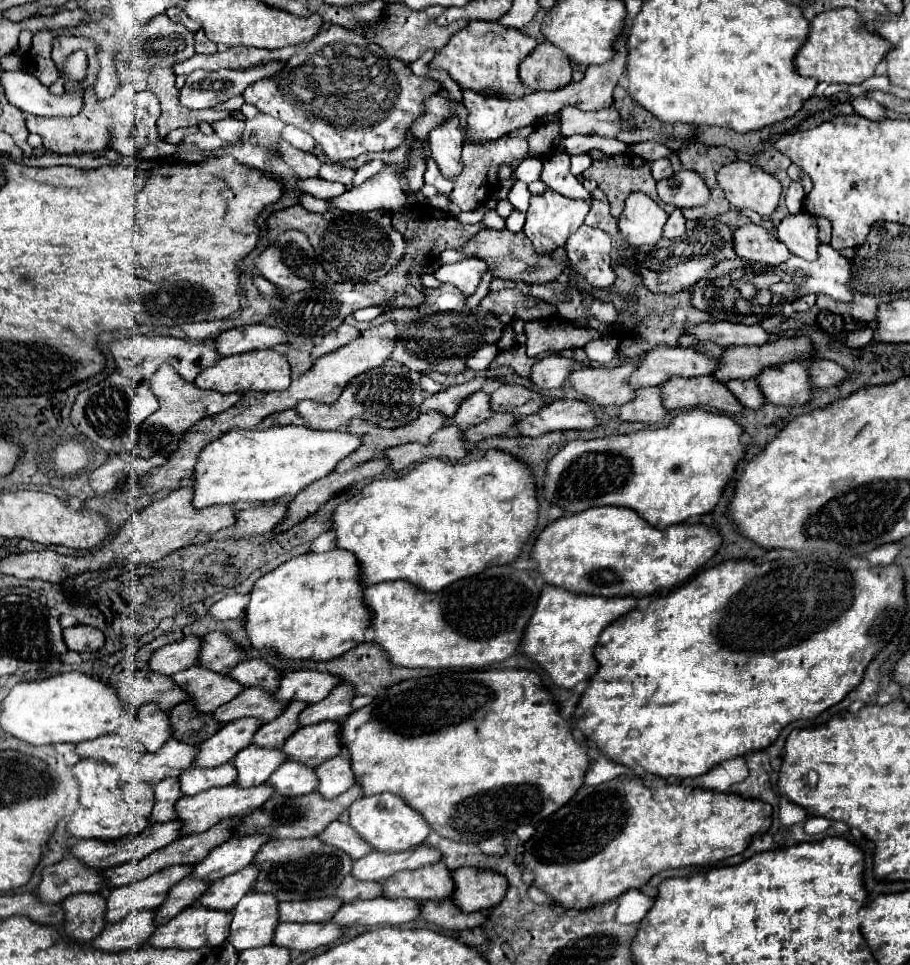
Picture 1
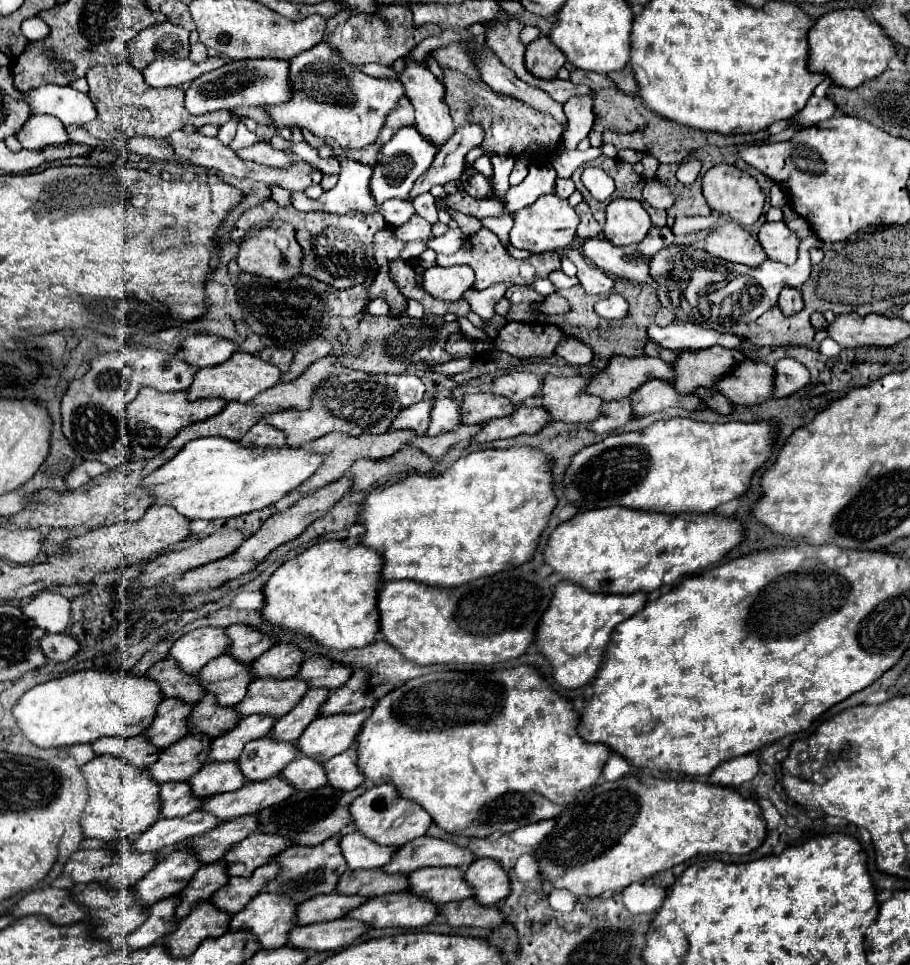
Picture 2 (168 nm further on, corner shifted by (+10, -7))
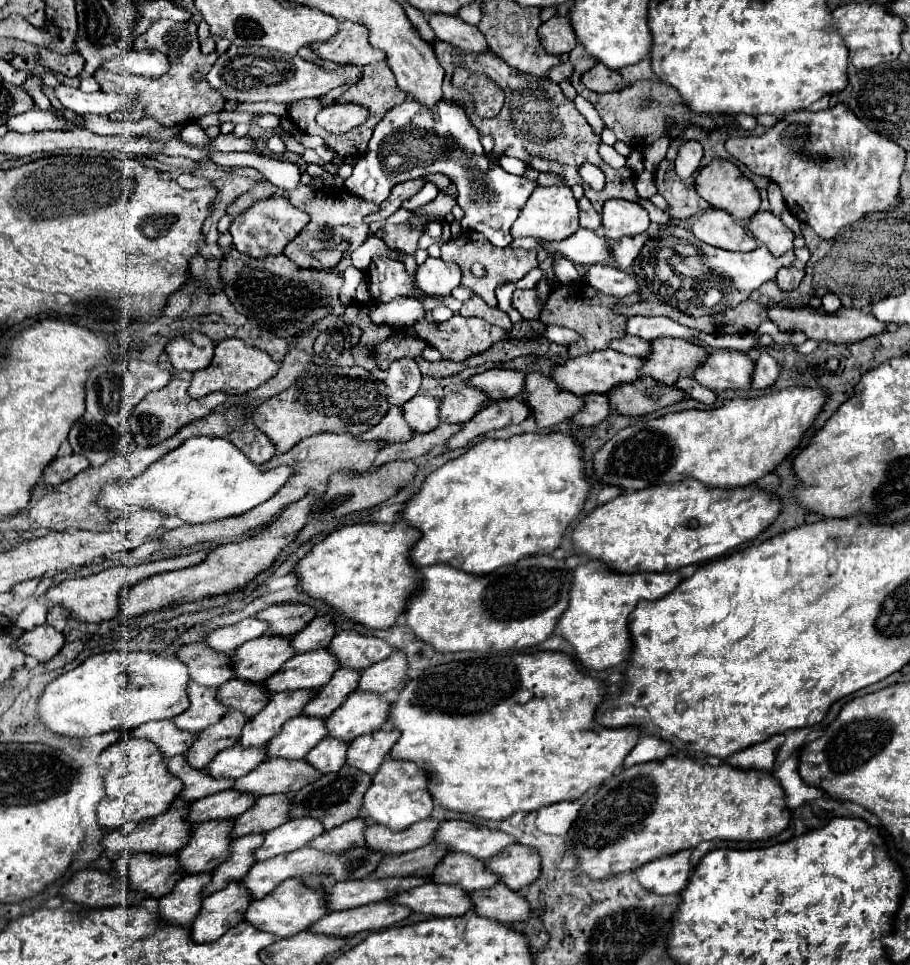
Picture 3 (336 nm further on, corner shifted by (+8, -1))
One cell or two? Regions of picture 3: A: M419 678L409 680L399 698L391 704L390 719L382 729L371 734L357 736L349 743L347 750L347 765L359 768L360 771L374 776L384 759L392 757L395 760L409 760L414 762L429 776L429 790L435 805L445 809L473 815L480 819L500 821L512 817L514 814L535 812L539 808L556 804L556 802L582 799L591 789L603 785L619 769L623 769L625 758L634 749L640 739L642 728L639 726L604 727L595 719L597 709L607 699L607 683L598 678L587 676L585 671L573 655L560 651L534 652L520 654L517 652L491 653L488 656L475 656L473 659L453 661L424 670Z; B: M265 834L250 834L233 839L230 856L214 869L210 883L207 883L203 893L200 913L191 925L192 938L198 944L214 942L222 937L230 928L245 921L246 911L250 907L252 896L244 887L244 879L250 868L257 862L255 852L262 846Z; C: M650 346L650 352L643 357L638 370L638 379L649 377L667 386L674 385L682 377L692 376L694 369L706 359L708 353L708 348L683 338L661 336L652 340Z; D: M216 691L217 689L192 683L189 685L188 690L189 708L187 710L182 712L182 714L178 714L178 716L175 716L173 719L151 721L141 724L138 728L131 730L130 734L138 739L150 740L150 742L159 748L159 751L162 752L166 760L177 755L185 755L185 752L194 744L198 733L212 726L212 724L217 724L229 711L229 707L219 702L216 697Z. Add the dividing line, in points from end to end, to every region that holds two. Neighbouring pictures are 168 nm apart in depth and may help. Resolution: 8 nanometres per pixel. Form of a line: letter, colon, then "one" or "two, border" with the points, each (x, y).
A: two, border (386, 726), (393, 726), (400, 734), (391, 747), (389, 756)
B: two, border (240, 881), (234, 880), (203, 897)
C: one
D: two, border (173, 719), (172, 721), (177, 727), (197, 734)

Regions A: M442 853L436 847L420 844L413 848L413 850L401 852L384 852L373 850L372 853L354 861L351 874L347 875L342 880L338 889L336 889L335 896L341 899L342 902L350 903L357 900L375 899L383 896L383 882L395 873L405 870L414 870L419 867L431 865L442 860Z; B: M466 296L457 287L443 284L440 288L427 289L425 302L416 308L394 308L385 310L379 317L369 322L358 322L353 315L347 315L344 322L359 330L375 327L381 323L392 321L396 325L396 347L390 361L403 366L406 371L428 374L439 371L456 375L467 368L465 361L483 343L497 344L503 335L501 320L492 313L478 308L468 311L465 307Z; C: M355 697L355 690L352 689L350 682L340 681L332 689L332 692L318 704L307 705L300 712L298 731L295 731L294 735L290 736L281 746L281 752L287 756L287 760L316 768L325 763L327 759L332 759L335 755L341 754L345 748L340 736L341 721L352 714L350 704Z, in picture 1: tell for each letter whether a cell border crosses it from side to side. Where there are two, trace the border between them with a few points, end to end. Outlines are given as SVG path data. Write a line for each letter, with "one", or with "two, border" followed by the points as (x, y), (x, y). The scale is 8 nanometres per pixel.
A: two, border (351, 873), (360, 880), (375, 880), (382, 883)
B: one
C: two, border (340, 721), (322, 720), (299, 727)

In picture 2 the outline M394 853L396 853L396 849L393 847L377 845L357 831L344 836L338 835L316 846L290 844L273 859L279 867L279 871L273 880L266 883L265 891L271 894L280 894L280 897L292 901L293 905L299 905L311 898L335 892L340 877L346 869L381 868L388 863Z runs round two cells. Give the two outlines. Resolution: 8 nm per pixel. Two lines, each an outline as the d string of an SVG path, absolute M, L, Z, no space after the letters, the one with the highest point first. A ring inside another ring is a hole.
M357 831L338 837L349 870L381 868L396 853L393 847L377 845Z
M333 837L316 846L288 845L273 859L279 867L278 875L266 883L265 891L288 898L293 905L302 904L311 898L335 892L347 863L339 845L339 837Z

